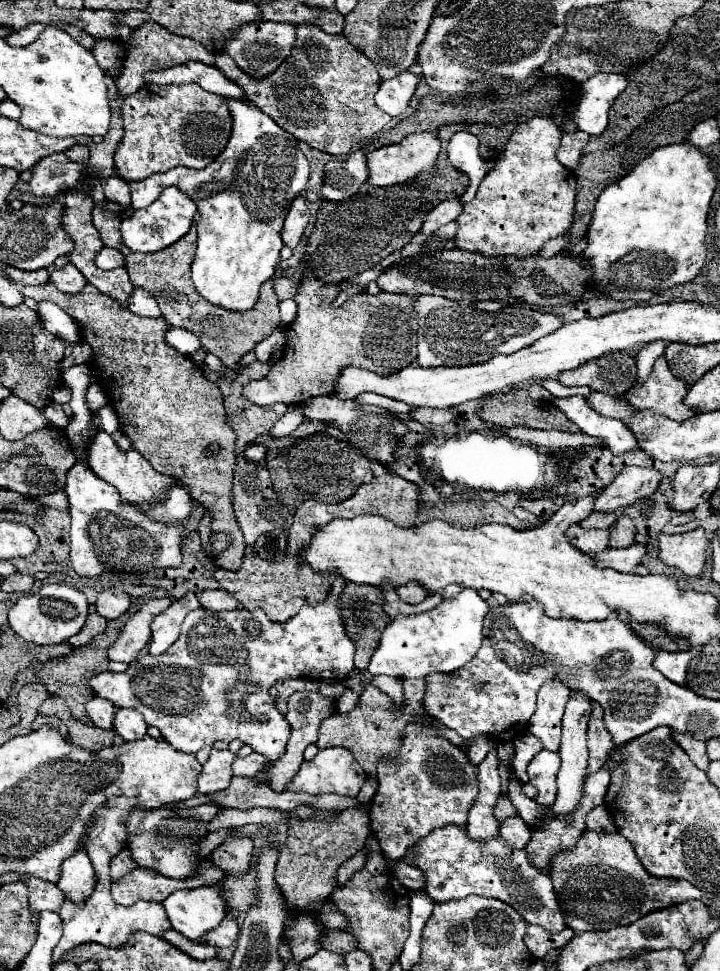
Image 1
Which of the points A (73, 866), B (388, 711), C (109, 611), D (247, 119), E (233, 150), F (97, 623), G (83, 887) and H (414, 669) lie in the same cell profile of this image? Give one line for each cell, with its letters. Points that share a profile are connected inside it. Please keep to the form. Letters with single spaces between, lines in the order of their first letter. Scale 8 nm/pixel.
A G
B
C
D E
F
H

